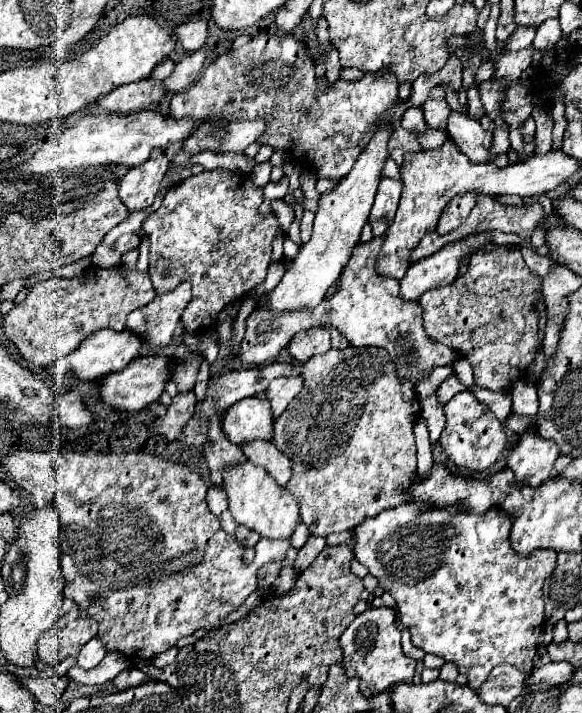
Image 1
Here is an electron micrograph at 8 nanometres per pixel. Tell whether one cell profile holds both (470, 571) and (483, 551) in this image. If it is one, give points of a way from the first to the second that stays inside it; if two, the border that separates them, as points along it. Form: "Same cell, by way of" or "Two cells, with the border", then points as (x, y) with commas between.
Same cell, by way of (476, 561)

